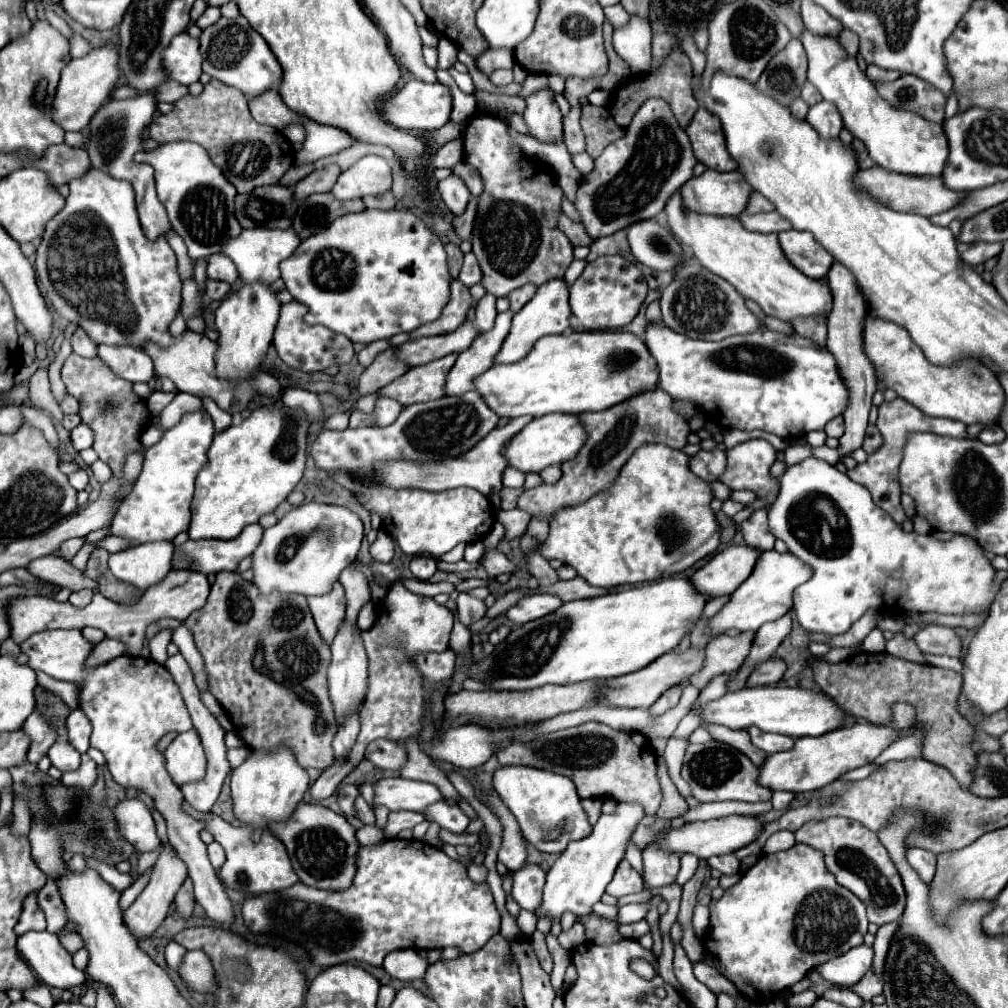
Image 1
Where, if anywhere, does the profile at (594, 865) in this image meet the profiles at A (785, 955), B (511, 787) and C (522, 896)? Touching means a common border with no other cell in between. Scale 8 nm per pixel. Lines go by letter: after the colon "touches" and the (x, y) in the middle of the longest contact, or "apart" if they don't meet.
A: apart
B: touches (577, 839)
C: touches (542, 892)

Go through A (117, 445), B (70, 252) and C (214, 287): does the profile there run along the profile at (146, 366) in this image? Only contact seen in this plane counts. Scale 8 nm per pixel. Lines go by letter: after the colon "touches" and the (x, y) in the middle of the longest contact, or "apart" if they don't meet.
A: touches (113, 370)
B: touches (121, 346)
C: apart

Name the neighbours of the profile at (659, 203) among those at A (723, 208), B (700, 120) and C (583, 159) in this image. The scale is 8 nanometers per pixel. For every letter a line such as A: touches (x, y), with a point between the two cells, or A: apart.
A: touches (685, 182)
B: touches (691, 146)
C: touches (591, 168)

